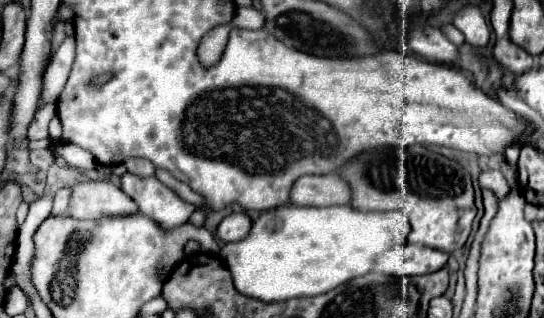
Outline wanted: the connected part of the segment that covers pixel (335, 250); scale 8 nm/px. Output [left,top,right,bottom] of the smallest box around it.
[221,204,411,302]

